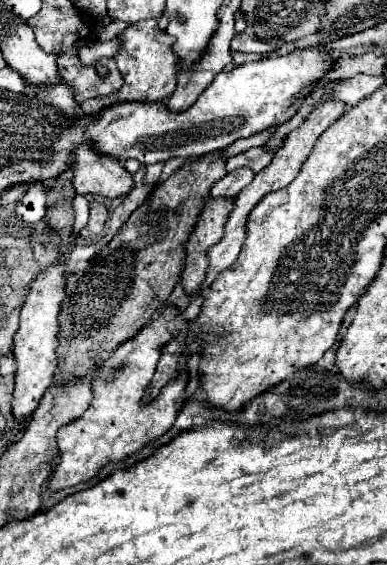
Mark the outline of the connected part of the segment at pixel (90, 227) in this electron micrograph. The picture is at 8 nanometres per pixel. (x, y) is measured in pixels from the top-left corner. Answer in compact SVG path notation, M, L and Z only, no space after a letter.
M89 201L89 223L79 231L81 237L97 237L103 231L103 225L107 221L107 209L101 201Z

